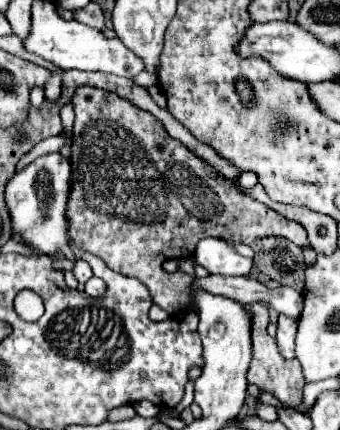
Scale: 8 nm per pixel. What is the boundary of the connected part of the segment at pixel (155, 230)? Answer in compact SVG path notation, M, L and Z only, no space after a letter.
M78 86L74 96L74 140L72 140L72 190L68 200L68 222L70 222L70 240L84 252L90 252L106 262L108 268L124 276L132 276L150 290L152 302L158 304L168 314L184 312L190 304L190 284L192 276L184 272L166 272L160 266L170 258L188 258L192 256L196 242L208 236L218 236L228 242L250 244L264 236L282 236L294 242L296 246L306 246L306 230L278 212L268 208L244 194L234 182L228 182L222 174L216 174L208 162L198 158L188 150L180 140L168 136L166 128L150 112L136 108L128 100L120 98L114 92L98 90L92 86Z

